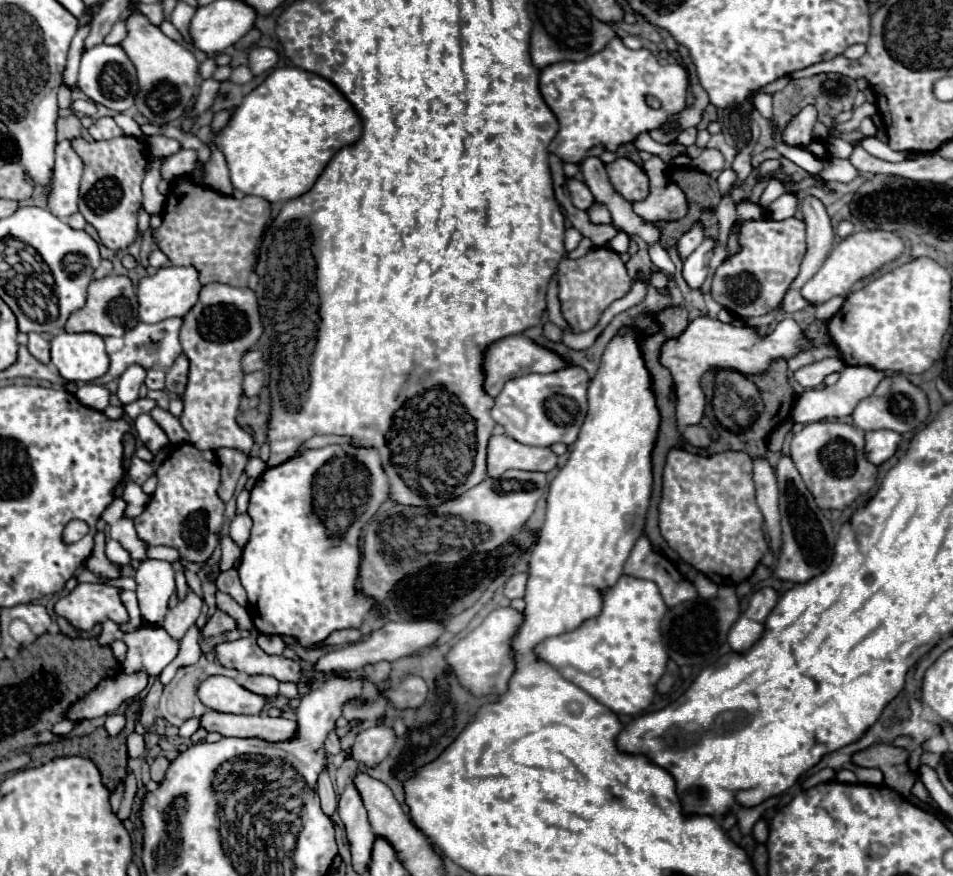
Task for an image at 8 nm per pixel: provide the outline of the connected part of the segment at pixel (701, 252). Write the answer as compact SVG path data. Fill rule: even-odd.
M707 237L703 243L683 261L683 279L691 289L701 289L709 275L709 259L713 255L715 239Z

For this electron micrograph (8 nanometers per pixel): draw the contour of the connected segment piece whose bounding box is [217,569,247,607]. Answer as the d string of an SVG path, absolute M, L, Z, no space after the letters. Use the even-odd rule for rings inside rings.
M235 569L221 571L217 575L217 589L223 591L223 593L229 593L241 607L247 607L247 593L245 593Z

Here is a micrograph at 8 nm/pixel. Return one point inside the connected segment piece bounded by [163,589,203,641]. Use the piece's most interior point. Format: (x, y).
(179, 619)

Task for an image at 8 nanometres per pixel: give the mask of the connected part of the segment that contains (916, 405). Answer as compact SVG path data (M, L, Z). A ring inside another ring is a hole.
M891 373L891 377L887 375L877 385L877 389L873 391L873 395L869 395L867 399L863 399L855 407L855 411L853 411L853 423L861 431L891 429L891 431L897 431L897 433L907 433L907 431L917 429L929 417L927 403L929 401L927 401L927 395L925 395L923 389L919 389L917 385L913 385L905 375Z

